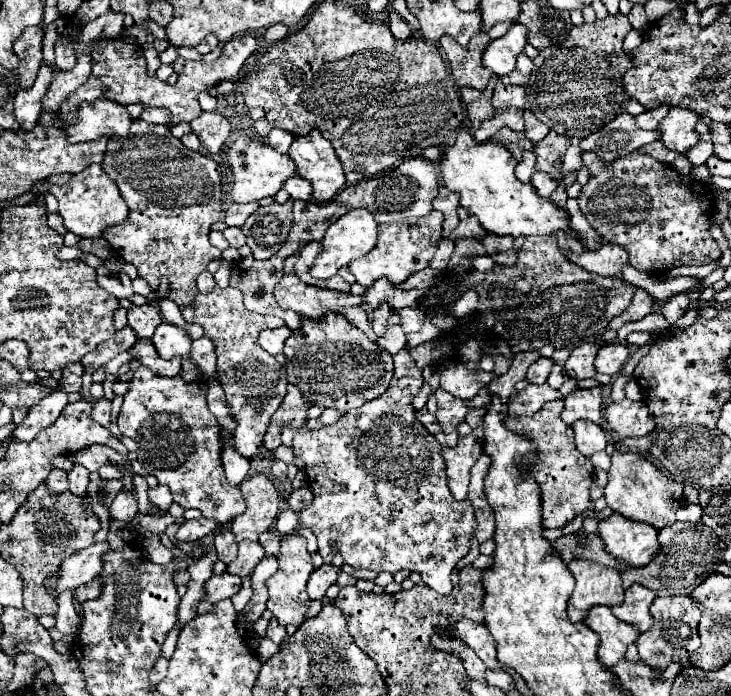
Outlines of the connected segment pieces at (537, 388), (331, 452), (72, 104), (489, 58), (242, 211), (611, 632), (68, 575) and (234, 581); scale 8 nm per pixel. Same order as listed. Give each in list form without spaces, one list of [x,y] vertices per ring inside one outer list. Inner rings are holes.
[[[548,383],[542,385],[528,385],[524,391],[518,391],[516,395],[510,397],[508,401],[508,413],[514,415],[534,415],[538,413],[538,409],[552,401],[552,399],[560,399],[564,397],[558,389],[552,389]]]
[[[404,347],[400,353],[394,355],[394,379],[390,381],[390,389],[386,389],[384,395],[376,397],[376,401],[368,401],[368,405],[362,405],[358,409],[352,409],[348,413],[344,413],[338,423],[330,425],[330,427],[322,427],[318,431],[300,431],[294,435],[294,443],[292,449],[294,453],[304,461],[304,471],[308,475],[308,485],[314,493],[314,501],[310,507],[300,511],[300,523],[302,527],[308,527],[314,531],[314,535],[318,537],[318,553],[324,557],[324,563],[332,563],[332,559],[336,555],[340,555],[344,559],[346,565],[354,567],[354,569],[372,569],[372,571],[390,571],[396,573],[400,569],[408,569],[408,571],[418,571],[422,575],[422,581],[434,589],[440,595],[448,595],[452,591],[452,583],[450,583],[450,573],[454,571],[456,563],[460,557],[464,557],[470,551],[470,541],[474,537],[476,531],[476,513],[472,509],[470,501],[456,501],[450,495],[450,489],[446,485],[446,465],[444,465],[444,457],[442,457],[442,445],[436,441],[436,437],[432,433],[426,431],[426,427],[416,419],[416,409],[412,407],[412,399],[416,397],[416,393],[420,391],[424,383],[422,377],[422,369],[416,365],[416,361],[410,355],[410,347]]]
[[[252,35],[234,37],[232,41],[226,41],[222,45],[222,55],[214,63],[206,61],[186,61],[186,67],[180,73],[178,85],[162,83],[156,75],[148,75],[146,71],[146,59],[140,49],[140,45],[130,45],[124,39],[112,39],[104,47],[96,47],[92,57],[92,73],[84,85],[80,85],[68,101],[58,109],[58,113],[66,119],[66,113],[74,113],[76,107],[82,101],[94,101],[94,99],[110,99],[120,105],[140,103],[146,107],[166,107],[170,111],[170,125],[178,125],[182,121],[196,119],[202,111],[198,107],[198,95],[202,91],[210,91],[216,83],[222,79],[234,79],[238,71],[242,69],[244,61],[254,53],[256,39]]]
[[[514,23],[512,29],[508,29],[508,33],[500,39],[494,39],[488,49],[484,51],[484,65],[488,69],[492,69],[496,75],[508,75],[512,73],[514,65],[516,65],[516,57],[522,53],[524,45],[526,45],[526,35],[528,29],[524,29],[524,25]]]
[[[234,203],[234,205],[230,205],[230,207],[226,209],[224,221],[226,221],[228,225],[242,227],[244,221],[248,219],[248,215],[250,215],[252,211],[256,211],[256,209],[258,209],[258,203],[246,203],[246,205],[238,205],[238,203]]]
[[[596,605],[588,613],[586,625],[600,635],[598,659],[604,661],[604,665],[608,665],[608,667],[622,661],[626,655],[626,649],[632,643],[636,643],[636,639],[640,635],[640,631],[636,631],[634,625],[628,625],[628,623],[616,619],[612,609],[602,607],[602,605]]]
[[[102,541],[74,553],[60,565],[60,573],[52,577],[52,581],[48,581],[48,587],[54,593],[62,593],[64,589],[76,589],[100,577],[102,563],[104,563],[102,559],[104,559],[104,553],[108,551],[110,551],[108,541]]]
[[[222,573],[222,575],[212,575],[210,581],[206,583],[206,599],[212,603],[218,603],[222,599],[230,599],[232,595],[238,593],[242,585],[242,579],[238,575]]]

